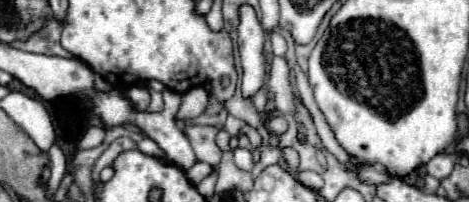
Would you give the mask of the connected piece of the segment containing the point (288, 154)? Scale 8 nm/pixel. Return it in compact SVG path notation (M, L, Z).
M283 147L281 153L283 153L283 159L285 159L287 167L289 167L291 171L297 171L297 167L299 167L299 155L297 155L297 151L291 149L291 147Z

